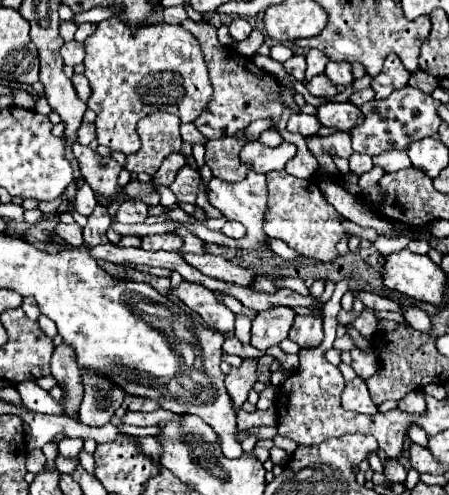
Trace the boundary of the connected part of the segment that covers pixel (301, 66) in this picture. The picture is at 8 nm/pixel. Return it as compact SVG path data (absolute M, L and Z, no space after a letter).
M294 54L290 60L286 60L284 62L284 70L290 74L290 76L294 76L296 80L304 80L304 70L306 70L306 60L304 60L304 56L302 54Z

